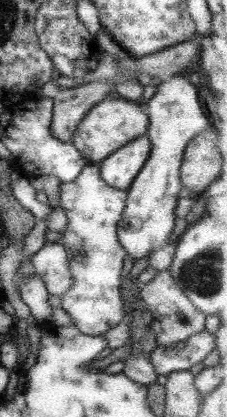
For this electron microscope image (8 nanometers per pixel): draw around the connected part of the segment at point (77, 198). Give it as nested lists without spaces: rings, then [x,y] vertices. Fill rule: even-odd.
[[[89,162],[79,171],[75,180],[57,186],[59,207],[67,217],[57,243],[61,243],[65,249],[67,267],[73,281],[69,290],[59,297],[60,308],[69,315],[73,326],[81,334],[89,336],[103,335],[121,322],[124,314],[119,296],[119,276],[125,249],[121,248],[117,240],[116,224],[121,217],[127,192],[105,184],[99,171],[100,163]]]

